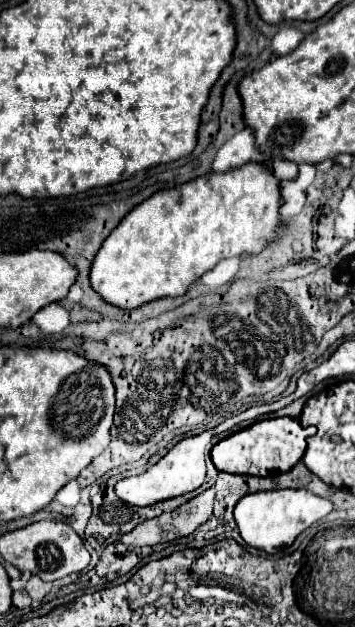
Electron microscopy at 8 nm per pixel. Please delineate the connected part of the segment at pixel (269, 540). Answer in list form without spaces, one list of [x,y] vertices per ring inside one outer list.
[[[275,489],[275,491],[257,491],[251,495],[245,495],[243,499],[239,499],[233,513],[235,513],[237,529],[243,541],[251,547],[271,553],[279,547],[293,545],[299,533],[303,533],[315,521],[327,517],[331,511],[333,511],[333,503],[329,499],[311,495],[311,491]]]

